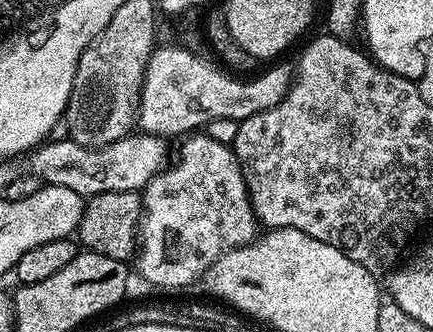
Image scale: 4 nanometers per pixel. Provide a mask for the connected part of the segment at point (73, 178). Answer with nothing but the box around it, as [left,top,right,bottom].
[29,132,167,196]

